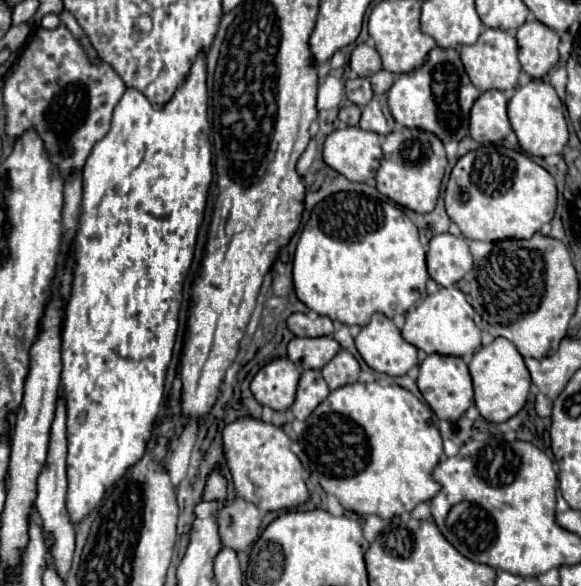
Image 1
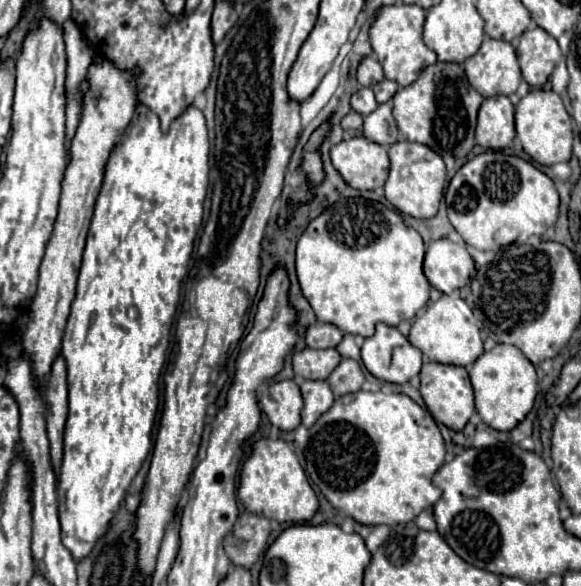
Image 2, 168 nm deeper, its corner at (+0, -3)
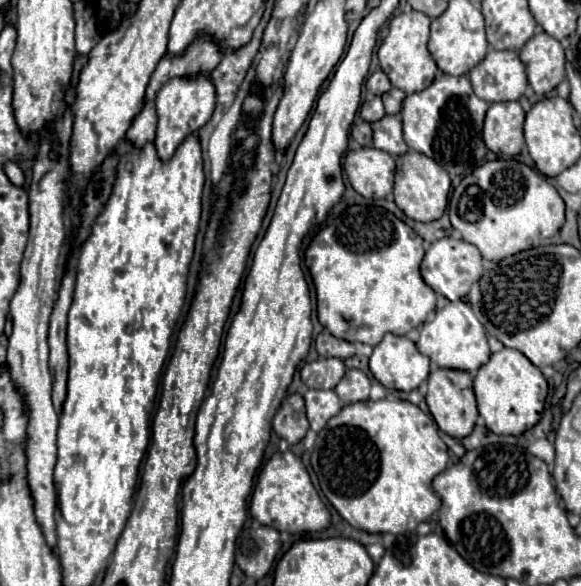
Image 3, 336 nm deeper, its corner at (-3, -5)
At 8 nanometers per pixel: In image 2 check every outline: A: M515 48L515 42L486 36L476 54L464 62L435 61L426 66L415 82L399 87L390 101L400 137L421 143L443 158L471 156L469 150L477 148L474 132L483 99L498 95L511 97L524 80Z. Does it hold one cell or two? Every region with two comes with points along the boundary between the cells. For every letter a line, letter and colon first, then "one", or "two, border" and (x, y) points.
A: two, border (462, 63), (461, 66), (466, 80), (484, 97)

